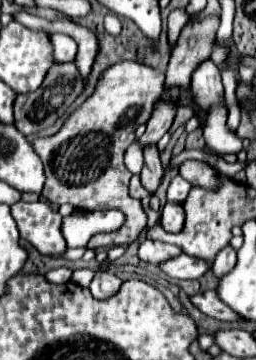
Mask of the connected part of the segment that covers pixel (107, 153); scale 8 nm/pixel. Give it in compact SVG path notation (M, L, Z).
M121 61L103 73L95 93L71 113L57 135L33 141L33 149L45 165L47 181L43 187L43 197L49 203L71 203L79 211L117 209L125 215L125 223L117 231L94 235L87 249L129 245L147 225L147 215L141 201L129 195L131 173L123 163L123 155L135 141L135 129L149 121L153 107L159 101L171 101L177 107L183 107L193 103L193 95L181 87L167 87L165 73L159 69L137 61Z

